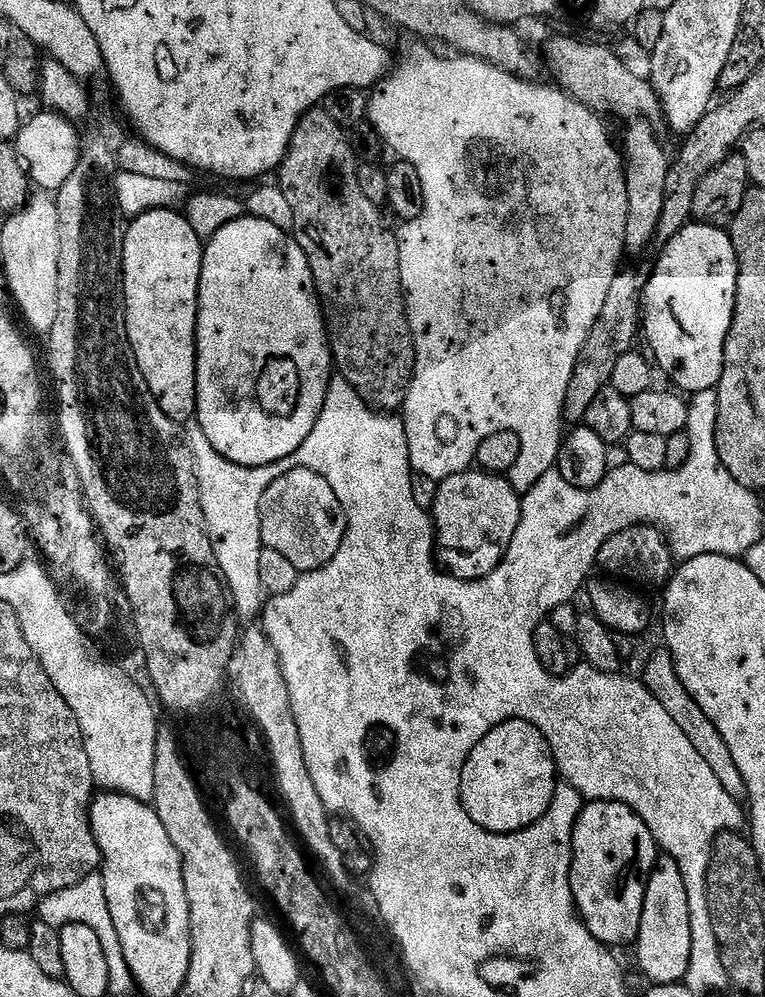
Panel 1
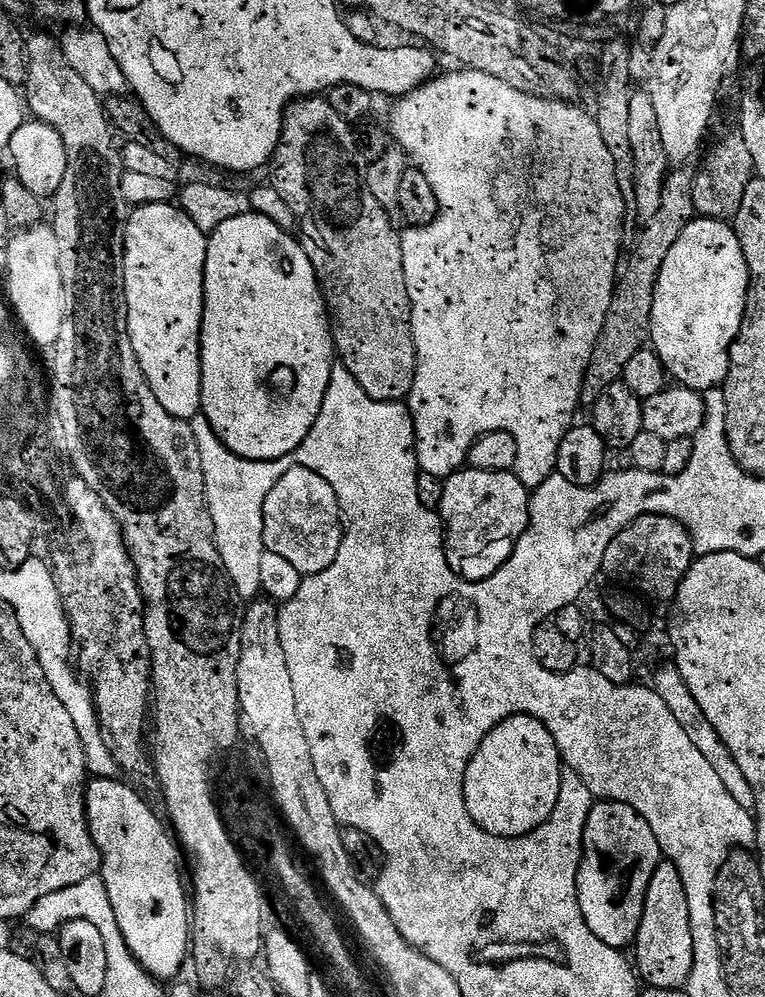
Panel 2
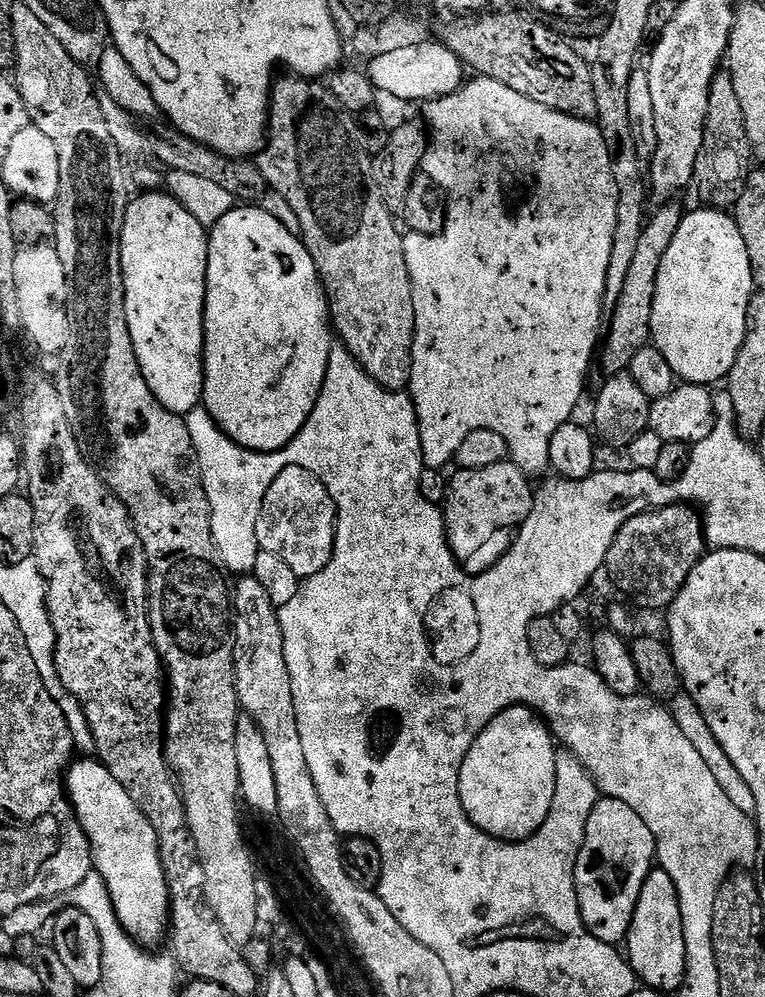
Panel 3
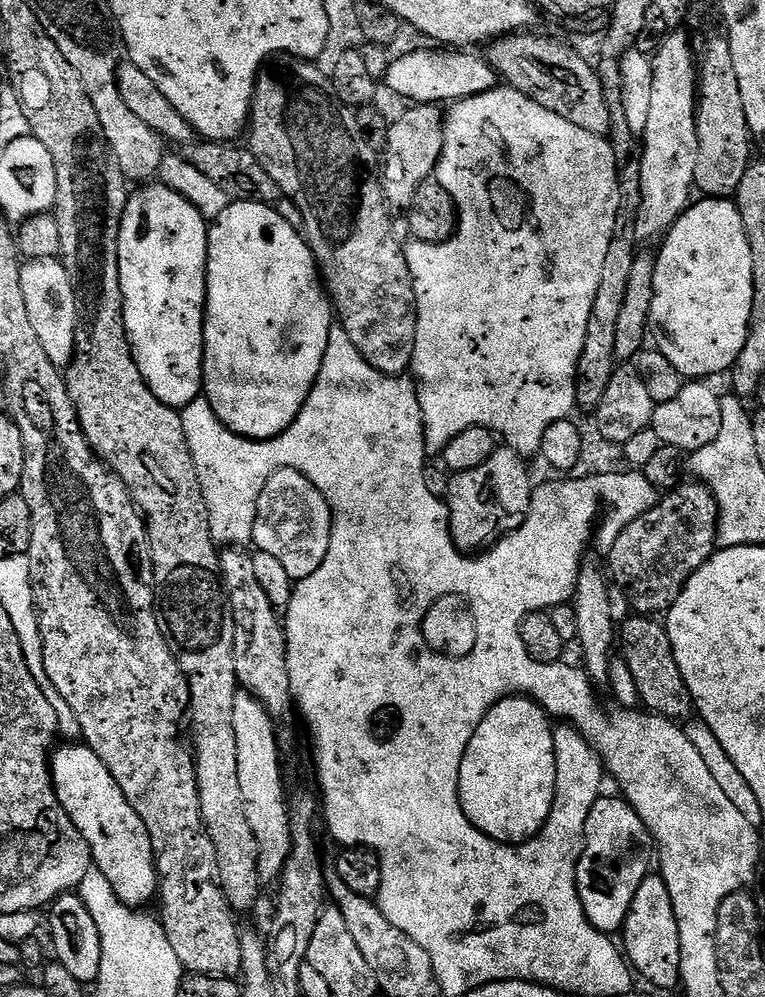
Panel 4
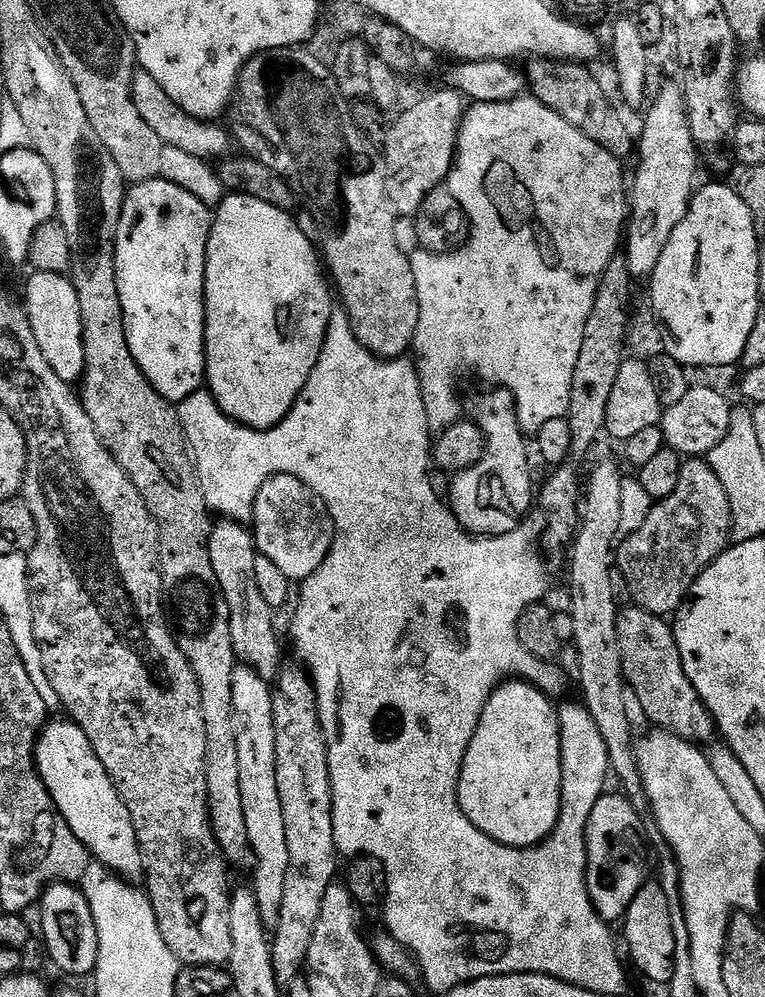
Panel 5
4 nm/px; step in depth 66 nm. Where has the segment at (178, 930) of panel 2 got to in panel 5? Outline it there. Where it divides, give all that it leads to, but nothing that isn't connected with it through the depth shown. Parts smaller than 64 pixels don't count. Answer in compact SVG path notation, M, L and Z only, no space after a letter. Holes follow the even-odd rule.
M53 719L44 725L44 730L36 742L36 770L50 798L54 798L58 810L66 818L70 830L74 830L77 838L88 847L95 863L105 864L109 870L129 882L139 881L144 874L144 859L140 849L140 839L130 818L130 810L126 810L126 802L122 802L114 782L106 774L106 766L98 762L98 754L94 754L90 746L90 738L86 738L84 731L77 724L72 723L71 719L63 719Z

